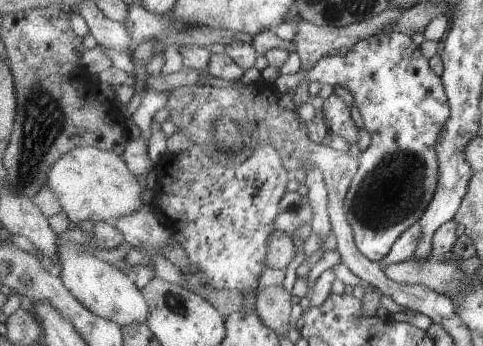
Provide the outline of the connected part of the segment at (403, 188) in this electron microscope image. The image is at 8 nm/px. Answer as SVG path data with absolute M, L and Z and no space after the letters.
M389 32L389 34L379 34L373 35L372 37L367 37L362 41L359 41L355 46L352 46L347 50L345 54L333 54L330 56L325 56L321 59L314 67L305 74L301 69L294 74L279 75L278 78L273 82L277 91L280 93L286 93L289 88L295 89L298 84L302 82L313 82L318 81L321 84L331 84L334 86L344 87L351 92L354 98L354 106L356 106L362 116L363 128L370 133L371 144L361 152L360 154L360 167L358 168L358 173L355 175L353 182L351 183L350 189L346 196L346 213L354 230L354 239L357 243L358 249L367 257L369 260L378 263L379 260L385 258L385 256L390 254L390 250L393 245L399 240L399 237L406 231L415 225L416 222L420 222L421 217L424 216L425 211L431 204L431 201L436 196L436 188L440 182L440 158L438 156L437 146L444 132L444 126L452 116L451 106L448 101L448 94L444 87L444 82L442 77L437 76L433 70L431 70L431 64L429 64L429 59L421 54L419 47L415 46L415 42L411 40L410 36L400 32Z

